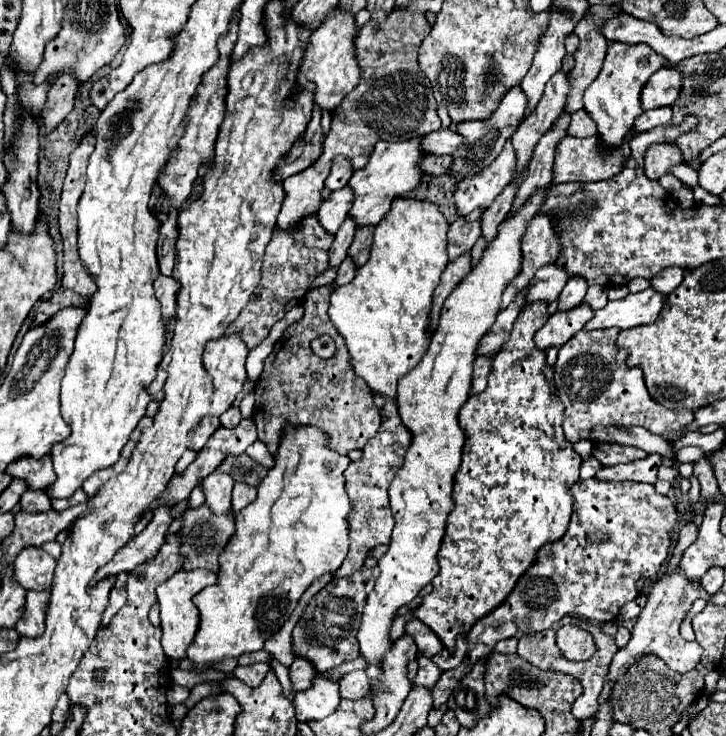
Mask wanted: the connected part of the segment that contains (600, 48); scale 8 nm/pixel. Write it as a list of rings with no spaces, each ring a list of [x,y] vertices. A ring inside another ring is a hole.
[[[589,7],[585,17],[579,21],[575,33],[579,37],[579,49],[575,51],[575,67],[571,71],[571,93],[563,113],[575,113],[583,109],[583,93],[599,75],[603,57],[607,51],[607,39],[601,35],[603,21],[621,13],[619,7]]]

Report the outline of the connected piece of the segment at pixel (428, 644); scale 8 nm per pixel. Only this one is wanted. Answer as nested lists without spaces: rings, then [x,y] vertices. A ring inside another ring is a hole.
[[[417,619],[407,621],[405,633],[413,637],[415,645],[419,647],[419,655],[423,655],[423,657],[433,657],[443,649],[443,645],[441,645],[441,641],[437,641],[435,633],[427,625],[421,625]]]

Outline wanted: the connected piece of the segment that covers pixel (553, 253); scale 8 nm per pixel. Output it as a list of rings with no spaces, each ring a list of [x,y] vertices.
[[[539,215],[531,225],[527,225],[527,233],[523,233],[523,269],[519,277],[507,285],[507,293],[503,293],[503,309],[515,299],[519,291],[523,291],[535,271],[543,265],[555,263],[559,259],[559,239],[551,223],[551,215]]]

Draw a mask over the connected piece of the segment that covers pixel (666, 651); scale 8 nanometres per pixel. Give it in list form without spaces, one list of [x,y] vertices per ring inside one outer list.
[[[679,567],[675,571],[669,571],[665,569],[649,587],[649,593],[647,593],[647,605],[643,607],[643,611],[639,613],[635,625],[633,625],[633,631],[631,631],[631,639],[629,643],[619,649],[611,661],[611,667],[609,667],[609,677],[611,677],[611,685],[615,683],[617,677],[621,677],[629,665],[633,665],[639,657],[643,655],[657,655],[661,657],[673,671],[677,673],[687,673],[691,671],[697,663],[699,663],[699,657],[703,653],[703,649],[699,649],[699,645],[693,641],[685,641],[679,633],[679,627],[683,623],[683,619],[687,617],[691,605],[697,601],[697,599],[707,599],[709,595],[701,589],[701,587],[695,587],[693,585],[695,579],[689,579]]]

